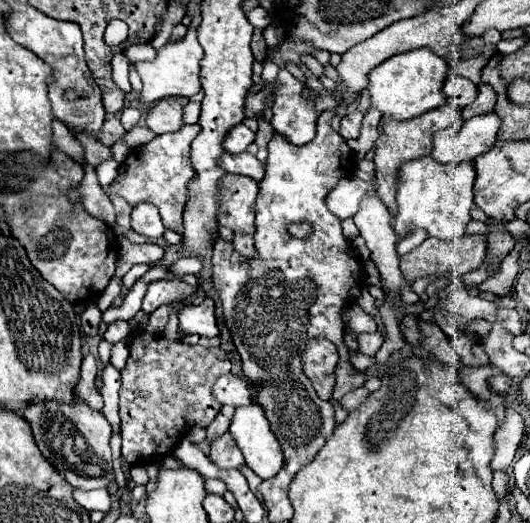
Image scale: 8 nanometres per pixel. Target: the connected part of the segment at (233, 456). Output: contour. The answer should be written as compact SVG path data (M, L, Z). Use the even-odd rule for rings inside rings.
M225 432L223 436L219 436L219 438L215 438L215 440L211 442L209 458L211 458L211 462L217 464L219 468L235 468L235 470L239 470L239 468L245 464L243 454L241 454L241 450L237 448L235 438L233 438L229 432Z

